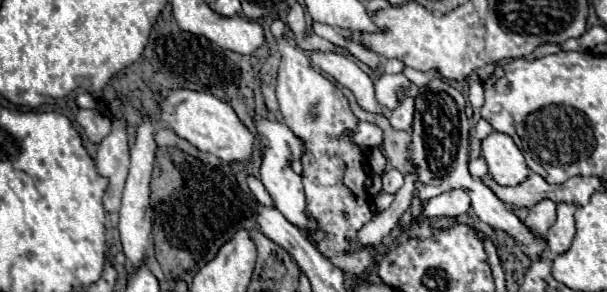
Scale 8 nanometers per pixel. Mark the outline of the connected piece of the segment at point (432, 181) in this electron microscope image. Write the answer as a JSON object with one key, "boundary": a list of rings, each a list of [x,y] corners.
{"boundary":[[[434,77],[428,85],[418,87],[416,91],[416,111],[414,111],[414,123],[412,123],[412,141],[408,145],[408,161],[412,163],[416,171],[416,183],[414,183],[414,197],[420,201],[434,199],[450,189],[464,189],[472,199],[472,209],[476,211],[478,219],[492,229],[502,229],[510,233],[522,247],[522,251],[536,259],[538,253],[544,247],[544,241],[534,237],[524,223],[508,209],[506,203],[500,201],[490,187],[486,187],[480,179],[474,179],[468,171],[468,117],[464,113],[466,101],[462,93],[448,81],[442,81]]]}

